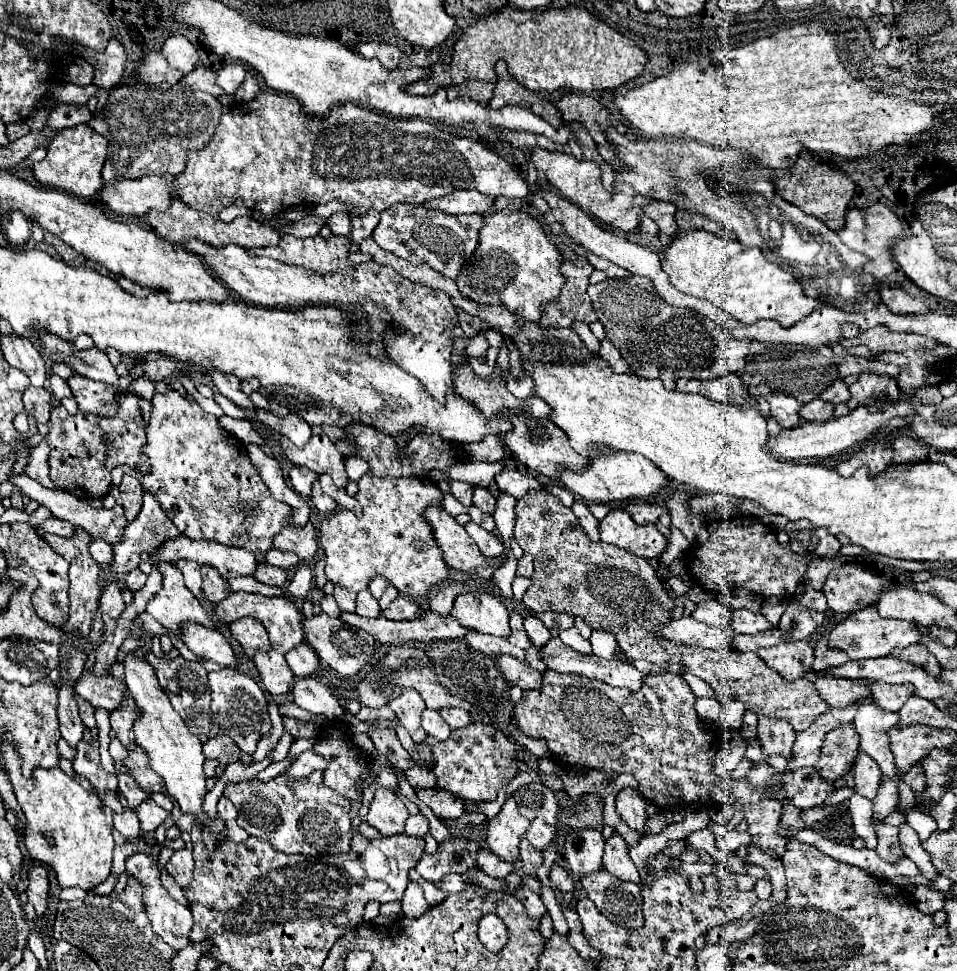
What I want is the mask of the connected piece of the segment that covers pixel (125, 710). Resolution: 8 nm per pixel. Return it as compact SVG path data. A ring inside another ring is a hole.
M125 692L119 708L115 708L111 712L111 728L125 748L137 746L135 736L133 736L133 724L137 720L137 716L141 716L141 710L137 708L137 704L133 704L133 696L129 696L129 692Z

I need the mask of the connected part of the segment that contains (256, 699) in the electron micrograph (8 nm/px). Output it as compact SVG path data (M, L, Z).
M221 668L215 672L209 672L209 686L211 686L211 712L215 720L227 730L229 738L247 754L255 752L257 742L269 734L271 722L267 714L267 698L263 690L257 686L255 680L251 680L247 674L235 670L235 668Z

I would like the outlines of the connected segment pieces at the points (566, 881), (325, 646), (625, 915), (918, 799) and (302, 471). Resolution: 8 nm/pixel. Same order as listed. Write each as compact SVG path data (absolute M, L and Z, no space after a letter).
M557 864L551 866L549 878L551 878L553 888L557 888L559 892L573 892L575 890L575 880L571 878L571 874L565 868L557 866Z
M317 614L313 618L305 618L303 628L305 628L305 636L307 636L309 646L317 652L317 656L321 660L325 660L335 672L339 672L345 678L355 676L367 664L365 658L375 648L375 640L371 634L365 634L363 630L349 626L349 624L343 624L343 620L331 618L327 614Z
M601 870L581 878L581 886L585 888L589 900L611 922L623 924L625 928L643 926L641 884L621 882L619 878L611 876L607 870Z
M921 762L913 764L913 766L901 776L901 780L903 780L907 786L911 786L911 790L915 792L915 806L917 806L917 810L925 812L923 792L925 792L925 788L927 788L927 782L925 782L925 772L923 772Z
M293 466L291 472L289 472L289 478L291 478L291 484L293 484L295 492L305 492L305 498L311 496L311 484L317 478L315 472L311 472L305 466Z

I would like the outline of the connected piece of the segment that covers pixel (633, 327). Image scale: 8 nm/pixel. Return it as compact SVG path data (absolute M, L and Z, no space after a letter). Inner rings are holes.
M631 274L627 278L605 278L601 284L589 286L587 294L593 302L599 322L605 326L607 338L615 344L615 348L625 352L629 366L641 378L659 378L661 382L665 382L667 390L673 390L679 378L715 380L727 372L739 372L745 368L751 340L737 340L733 336L711 332L713 322L709 318L693 312L691 308L673 308L671 304L665 304L665 300L661 300L661 296L653 292L653 282L645 280L645 276Z

